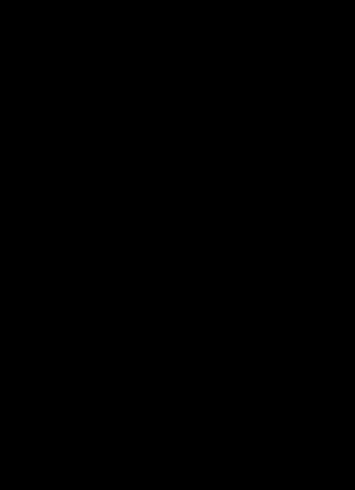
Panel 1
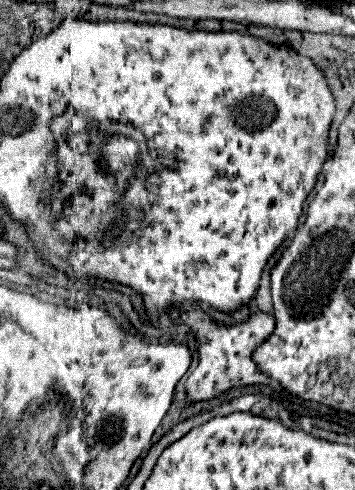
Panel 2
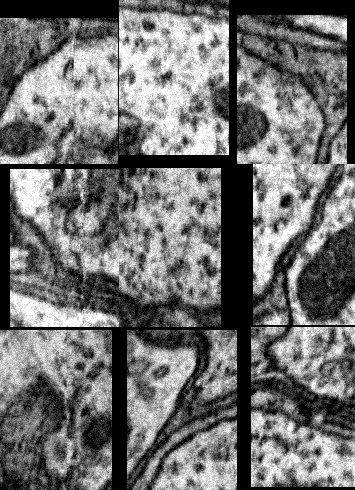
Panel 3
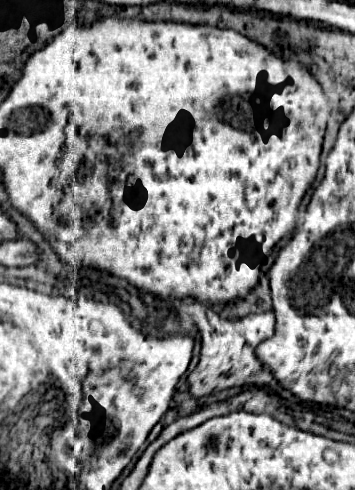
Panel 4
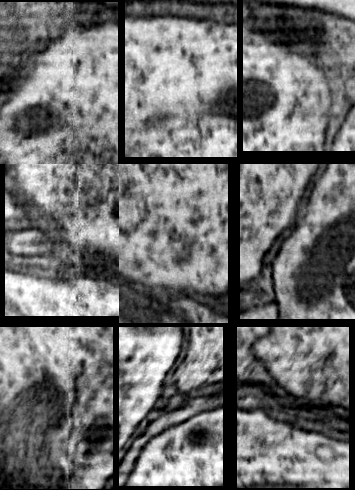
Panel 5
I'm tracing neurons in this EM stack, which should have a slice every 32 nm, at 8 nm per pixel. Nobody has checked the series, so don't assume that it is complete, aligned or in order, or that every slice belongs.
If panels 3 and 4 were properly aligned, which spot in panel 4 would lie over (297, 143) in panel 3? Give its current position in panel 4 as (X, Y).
(306, 129)

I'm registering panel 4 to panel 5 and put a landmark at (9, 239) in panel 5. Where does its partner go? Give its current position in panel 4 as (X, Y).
(5, 250)

